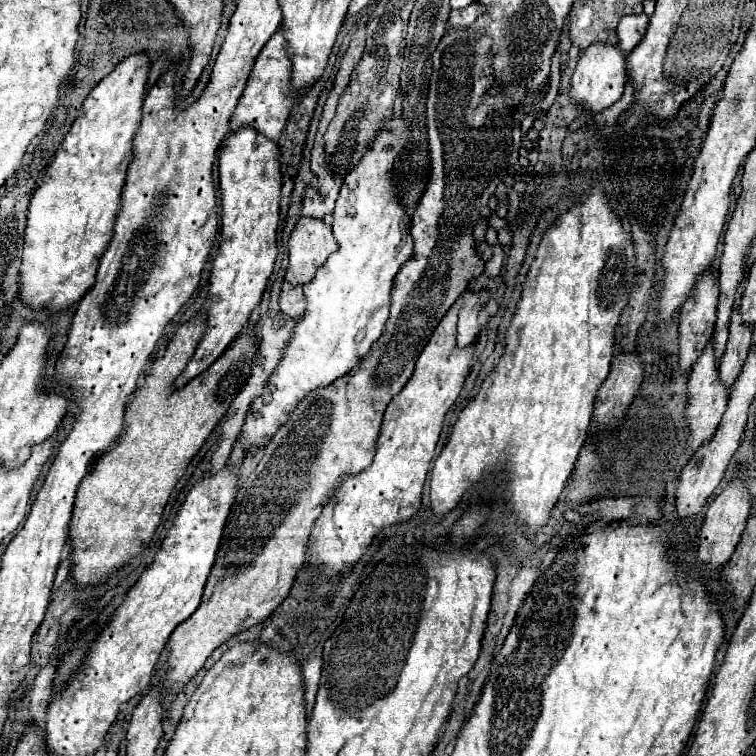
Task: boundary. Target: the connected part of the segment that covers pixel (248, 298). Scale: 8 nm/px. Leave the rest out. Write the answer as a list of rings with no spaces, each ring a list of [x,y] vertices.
[[[244,126],[240,132],[230,134],[226,144],[220,150],[220,190],[222,190],[222,226],[220,226],[220,242],[218,254],[212,262],[212,274],[208,280],[208,302],[210,308],[206,312],[208,324],[202,340],[196,346],[194,356],[182,370],[182,374],[174,380],[176,390],[190,382],[190,378],[202,374],[210,364],[214,364],[228,346],[240,336],[242,328],[248,324],[252,310],[262,300],[266,290],[268,278],[274,272],[274,262],[278,256],[276,248],[276,228],[278,228],[278,202],[280,202],[280,160],[278,160],[278,146],[264,138],[262,134],[254,132],[254,128]]]

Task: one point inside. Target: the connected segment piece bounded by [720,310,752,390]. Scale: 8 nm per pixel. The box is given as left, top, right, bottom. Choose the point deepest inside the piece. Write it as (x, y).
(740, 338)

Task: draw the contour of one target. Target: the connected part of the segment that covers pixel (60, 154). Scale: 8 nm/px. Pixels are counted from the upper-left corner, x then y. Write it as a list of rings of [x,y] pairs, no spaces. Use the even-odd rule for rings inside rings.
[[[134,54],[122,60],[84,100],[78,118],[72,122],[62,146],[48,164],[42,182],[32,192],[28,204],[28,222],[24,230],[24,254],[20,264],[20,300],[30,306],[52,306],[68,310],[76,304],[96,280],[96,268],[102,252],[112,236],[114,216],[120,208],[120,192],[126,178],[126,168],[132,160],[132,136],[140,122],[150,60],[146,54]]]

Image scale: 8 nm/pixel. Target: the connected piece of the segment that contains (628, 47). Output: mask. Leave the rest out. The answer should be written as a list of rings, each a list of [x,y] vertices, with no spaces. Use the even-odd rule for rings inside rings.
[[[646,14],[624,16],[616,28],[618,48],[622,48],[622,52],[630,54],[636,48],[636,44],[642,40],[642,36],[646,34],[646,28],[648,28],[648,16]]]

